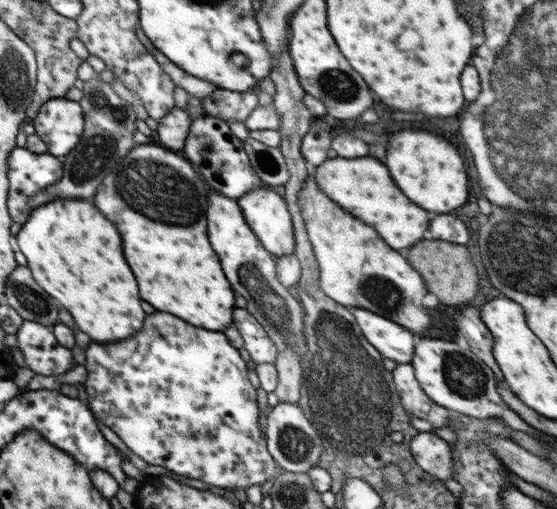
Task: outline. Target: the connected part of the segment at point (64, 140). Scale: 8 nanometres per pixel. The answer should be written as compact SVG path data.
M61 97L44 103L31 123L46 143L47 152L61 158L80 143L87 121L82 105Z

